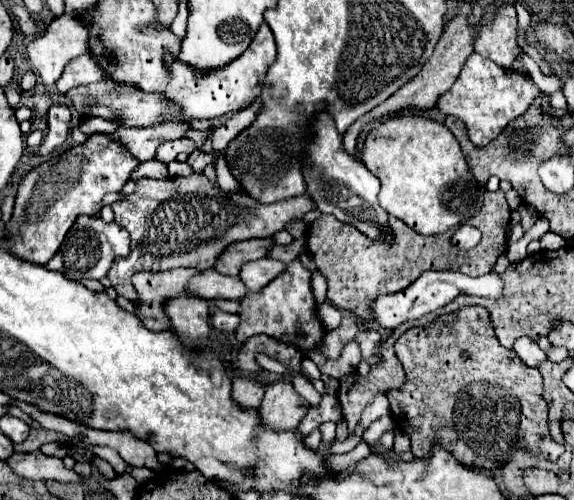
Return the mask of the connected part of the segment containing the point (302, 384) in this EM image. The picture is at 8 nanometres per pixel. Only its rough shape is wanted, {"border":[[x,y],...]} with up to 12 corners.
{"border":[[290,371],[292,385],[310,405],[320,403],[320,393],[302,373]]}

